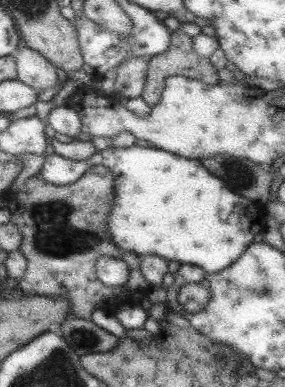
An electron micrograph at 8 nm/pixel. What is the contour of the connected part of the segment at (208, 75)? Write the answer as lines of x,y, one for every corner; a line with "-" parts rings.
172,31
167,50
147,58
146,81
140,97
150,107
160,100
168,76
186,76
207,85
218,83
215,67
208,58
193,52
191,41
182,31

